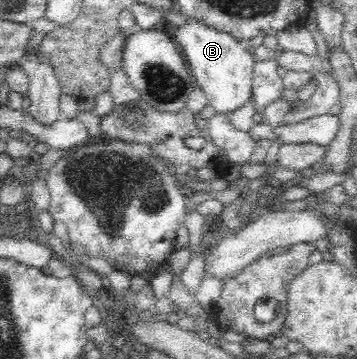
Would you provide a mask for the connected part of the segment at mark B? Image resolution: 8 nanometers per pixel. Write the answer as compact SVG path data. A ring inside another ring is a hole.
M190 17L178 28L168 29L187 71L194 80L194 85L206 93L208 104L213 106L215 114L226 115L248 99L251 100L251 80L255 61L254 54L242 48L244 42L238 44L239 40L230 33L215 30L203 21Z

